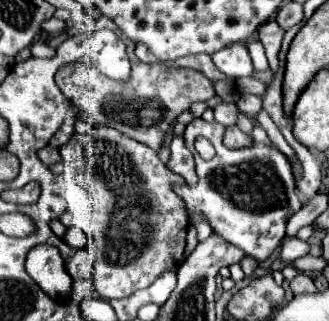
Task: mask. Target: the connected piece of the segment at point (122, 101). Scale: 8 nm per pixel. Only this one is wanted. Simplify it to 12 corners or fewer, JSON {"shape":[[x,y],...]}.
{"shape":[[68,63],[56,85],[96,123],[160,149],[214,85],[194,69],[146,65],[112,81]]}

